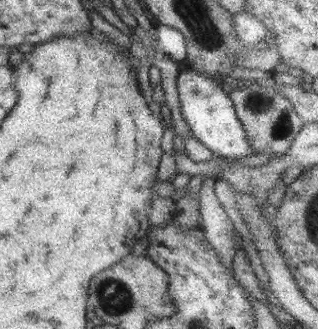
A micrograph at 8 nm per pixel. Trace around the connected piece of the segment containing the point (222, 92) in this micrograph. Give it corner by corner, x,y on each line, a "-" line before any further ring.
182,67
176,78
179,102
178,109
189,125
190,132
201,144
204,144
217,158
244,162
244,159
253,156
245,129
238,119
233,106
229,89
209,76
202,75
193,68

